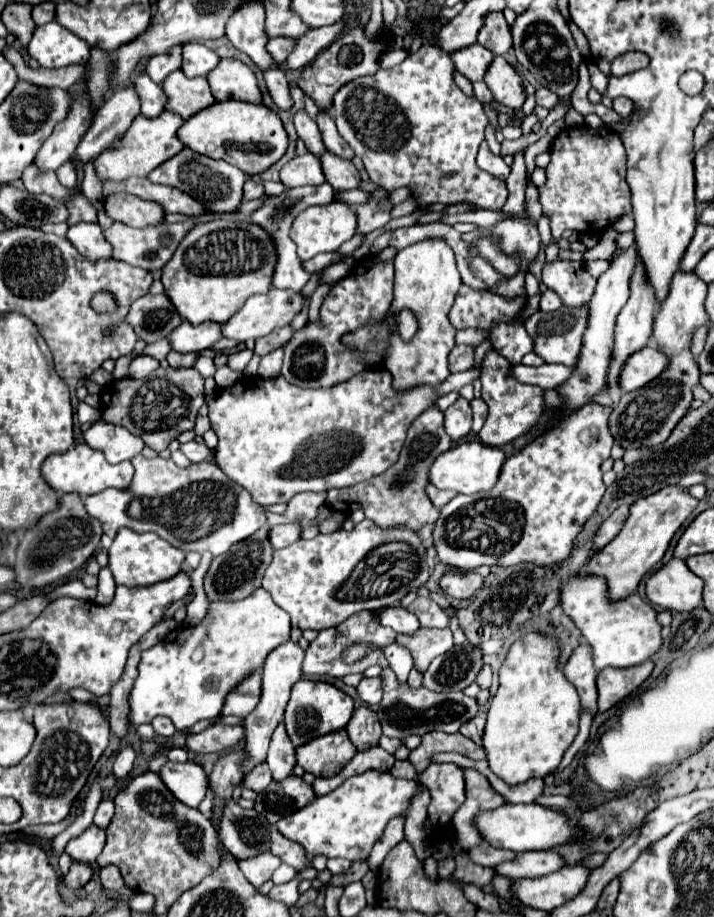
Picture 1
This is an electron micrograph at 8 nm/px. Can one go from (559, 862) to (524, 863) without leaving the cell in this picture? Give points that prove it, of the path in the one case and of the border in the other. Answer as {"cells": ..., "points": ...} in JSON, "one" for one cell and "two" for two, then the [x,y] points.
{"cells":"one","points":[[549,867]]}

